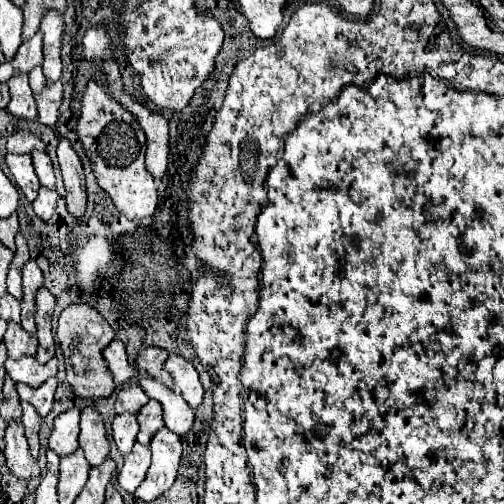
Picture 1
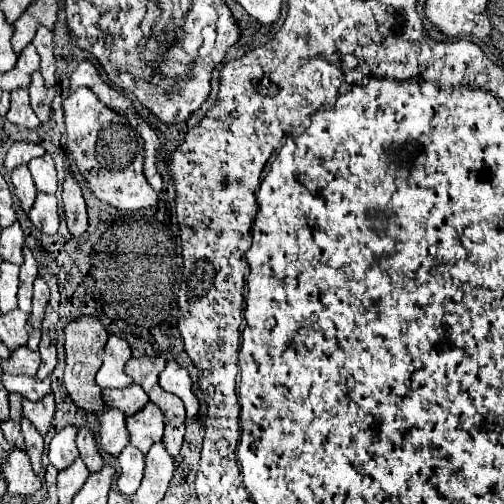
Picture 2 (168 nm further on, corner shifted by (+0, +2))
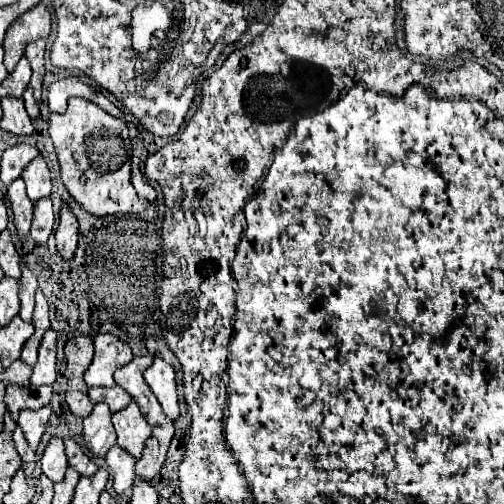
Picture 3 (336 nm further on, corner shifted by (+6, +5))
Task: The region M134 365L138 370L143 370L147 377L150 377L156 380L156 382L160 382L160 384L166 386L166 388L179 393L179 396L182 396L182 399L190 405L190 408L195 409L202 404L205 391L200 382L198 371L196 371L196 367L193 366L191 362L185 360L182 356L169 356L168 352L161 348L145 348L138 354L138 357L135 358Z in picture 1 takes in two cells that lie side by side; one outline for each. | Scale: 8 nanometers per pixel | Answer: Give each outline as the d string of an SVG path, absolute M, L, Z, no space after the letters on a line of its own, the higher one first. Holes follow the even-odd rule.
M145 348L135 358L135 367L138 370L143 370L147 377L150 377L156 382L160 382L172 391L176 391L174 381L164 369L164 362L168 358L168 352L161 348Z
M168 355L164 362L164 369L174 381L176 392L182 399L195 409L203 402L204 389L196 367L182 356Z

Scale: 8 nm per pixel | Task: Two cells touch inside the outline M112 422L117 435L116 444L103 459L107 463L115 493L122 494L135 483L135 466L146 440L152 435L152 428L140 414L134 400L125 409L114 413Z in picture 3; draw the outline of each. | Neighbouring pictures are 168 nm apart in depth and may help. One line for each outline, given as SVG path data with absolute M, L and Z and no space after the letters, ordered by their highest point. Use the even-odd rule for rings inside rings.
M133 400L125 409L117 411L112 417L117 435L116 444L140 460L146 440L152 435L152 428L140 414L137 403Z
M117 444L110 448L103 459L107 463L115 493L122 494L127 489L131 489L136 480L137 459L134 459L134 456L128 454L128 451L123 450Z

